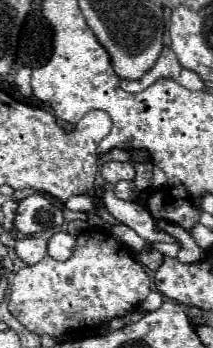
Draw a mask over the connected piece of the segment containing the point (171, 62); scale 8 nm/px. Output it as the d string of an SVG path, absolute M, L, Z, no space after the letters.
M164 46L164 48L162 48L162 54L160 54L160 58L158 58L158 62L154 64L152 70L148 70L148 72L146 72L140 80L136 80L136 82L122 80L122 86L124 86L124 90L128 90L128 92L142 92L142 90L146 90L150 84L154 84L154 82L160 80L160 78L172 78L172 80L176 80L176 78L180 76L180 70L182 70L182 66L180 66L176 54L174 54L168 46Z

